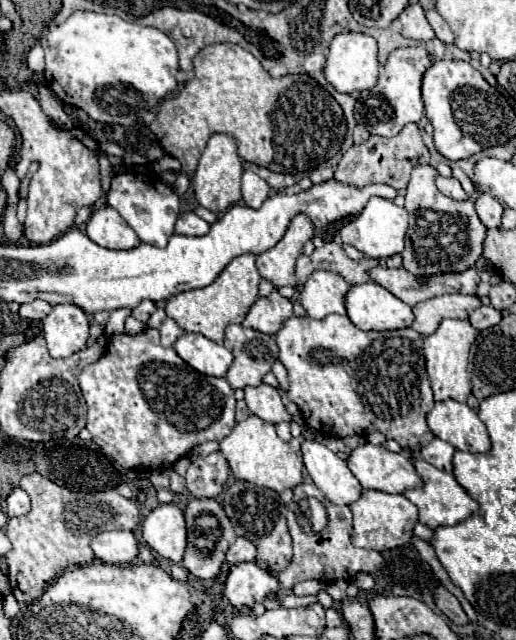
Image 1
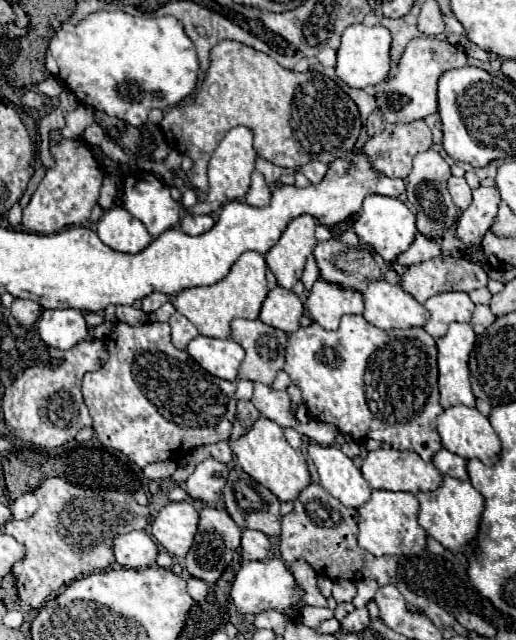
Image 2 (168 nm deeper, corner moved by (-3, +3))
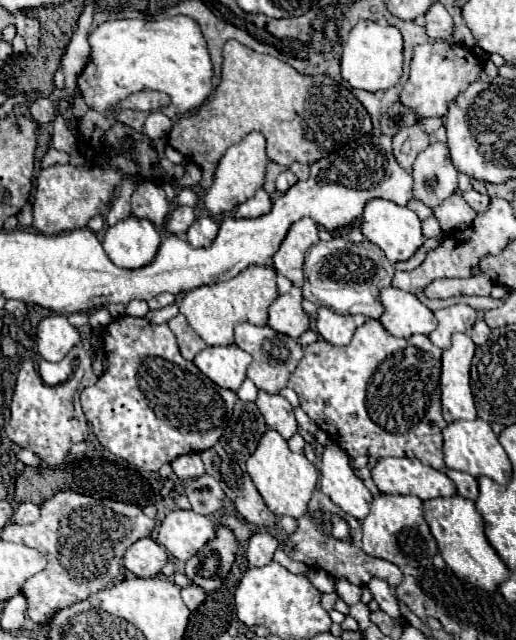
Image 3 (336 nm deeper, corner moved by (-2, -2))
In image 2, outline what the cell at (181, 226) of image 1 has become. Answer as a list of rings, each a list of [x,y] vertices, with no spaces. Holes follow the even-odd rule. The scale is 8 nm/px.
[[[186,215],[180,223],[180,229],[188,235],[202,235],[214,225],[214,219],[210,215]]]

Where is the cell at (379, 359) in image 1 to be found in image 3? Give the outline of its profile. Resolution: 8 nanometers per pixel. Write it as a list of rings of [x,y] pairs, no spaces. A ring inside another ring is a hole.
[[[369,318],[363,326],[355,330],[351,344],[333,346],[331,342],[319,336],[317,342],[303,346],[303,358],[291,374],[287,386],[293,388],[299,396],[301,408],[317,422],[321,430],[329,434],[351,458],[359,454],[387,458],[419,458],[425,466],[443,470],[443,438],[441,430],[447,422],[441,416],[441,348],[437,348],[427,336],[415,334],[411,338],[395,338],[381,326],[379,320]]]

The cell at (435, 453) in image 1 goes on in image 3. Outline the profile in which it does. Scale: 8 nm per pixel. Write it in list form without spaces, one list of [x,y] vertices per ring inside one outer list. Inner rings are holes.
[[[447,468],[445,474],[447,474],[447,476],[453,480],[453,484],[457,486],[457,494],[461,494],[461,496],[465,496],[465,498],[469,498],[469,500],[475,500],[475,498],[477,498],[477,494],[479,494],[479,490],[477,490],[477,480],[475,480],[471,474],[459,472],[459,470],[451,470],[451,468]]]

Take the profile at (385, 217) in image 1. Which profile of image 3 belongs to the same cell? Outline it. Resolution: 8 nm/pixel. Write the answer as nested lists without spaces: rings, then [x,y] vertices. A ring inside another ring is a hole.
[[[373,198],[367,202],[363,218],[361,218],[361,232],[369,242],[377,244],[385,252],[385,256],[391,264],[409,260],[425,240],[421,234],[421,220],[417,218],[417,214],[405,206],[399,206],[395,202],[383,200],[383,198]]]

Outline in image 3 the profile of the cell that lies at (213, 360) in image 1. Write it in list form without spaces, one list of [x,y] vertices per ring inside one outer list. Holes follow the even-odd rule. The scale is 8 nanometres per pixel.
[[[207,346],[199,356],[195,356],[193,364],[211,378],[217,386],[229,388],[237,392],[237,388],[245,380],[245,370],[251,364],[251,354],[243,352],[239,346]]]

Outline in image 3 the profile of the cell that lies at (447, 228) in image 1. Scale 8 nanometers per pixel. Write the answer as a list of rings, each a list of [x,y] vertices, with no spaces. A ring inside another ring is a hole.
[[[431,144],[413,162],[413,198],[437,208],[457,190],[457,170],[445,144]]]

